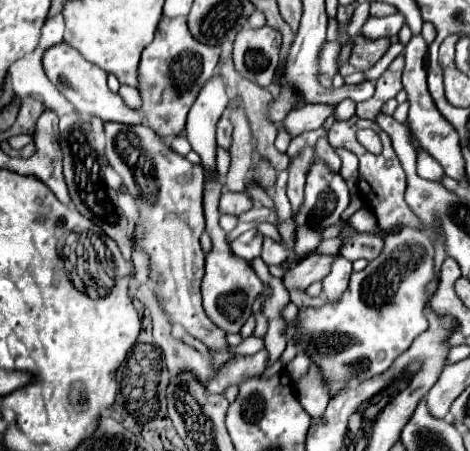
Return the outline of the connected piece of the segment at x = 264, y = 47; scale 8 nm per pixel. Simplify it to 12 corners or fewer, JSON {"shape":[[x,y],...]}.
{"shape":[[241,29],[235,69],[269,87],[279,63],[279,31]]}

